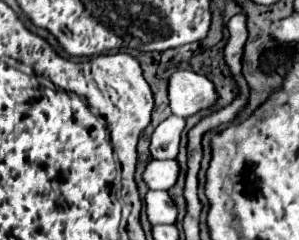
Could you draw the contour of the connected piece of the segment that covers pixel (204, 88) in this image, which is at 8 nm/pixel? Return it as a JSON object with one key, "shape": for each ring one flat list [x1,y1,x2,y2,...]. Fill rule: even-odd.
{"shape":[[176,71,168,83,170,109,178,117,190,117,216,103,216,91,208,77,194,71]]}

